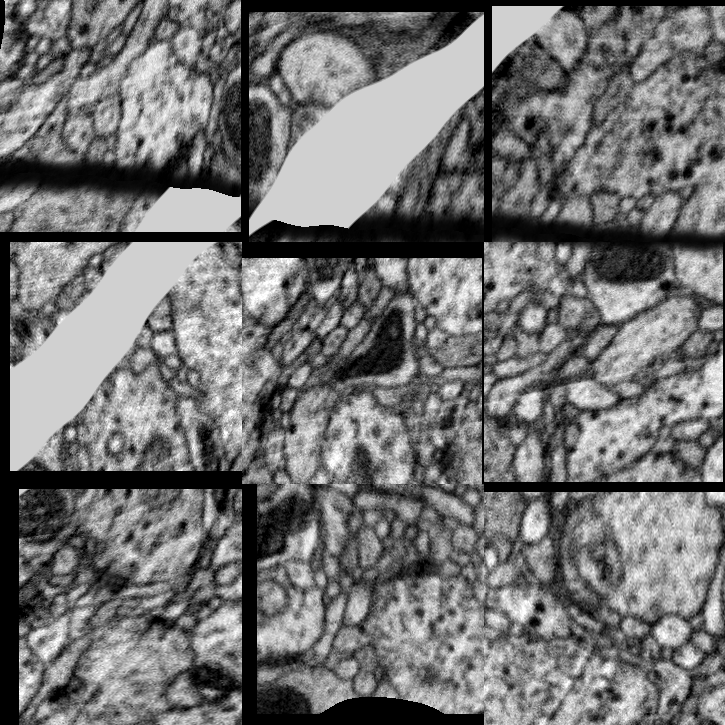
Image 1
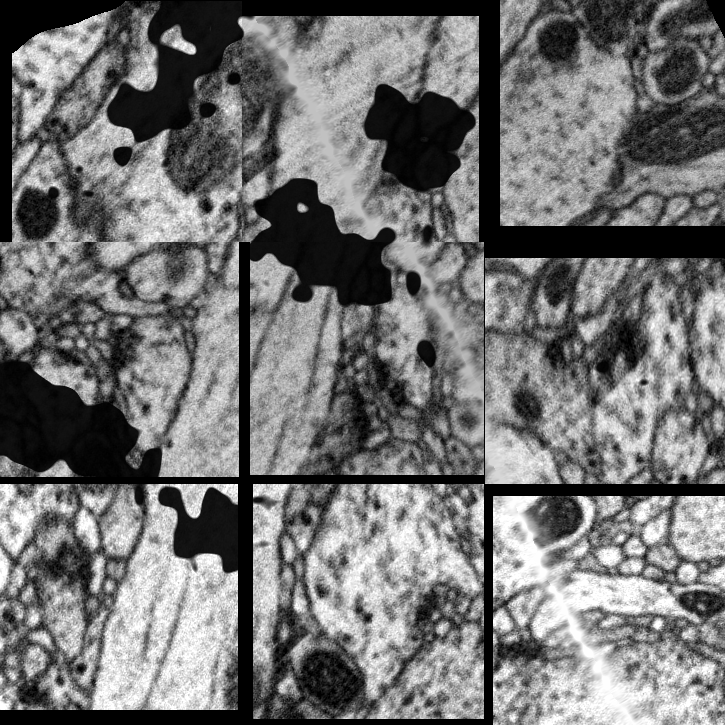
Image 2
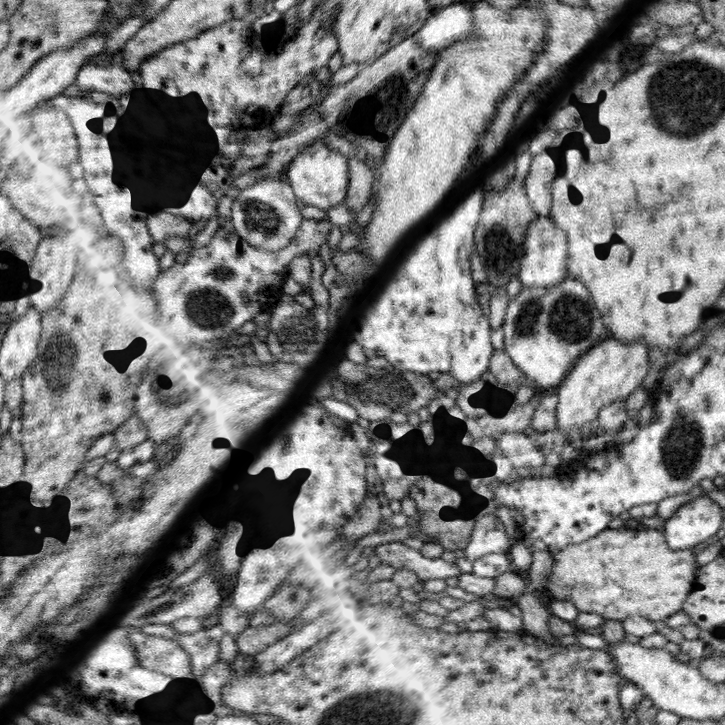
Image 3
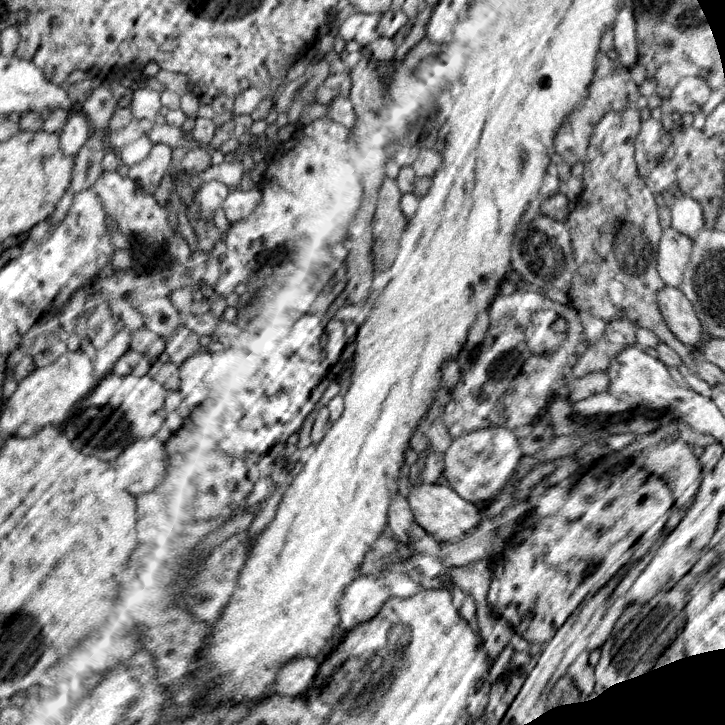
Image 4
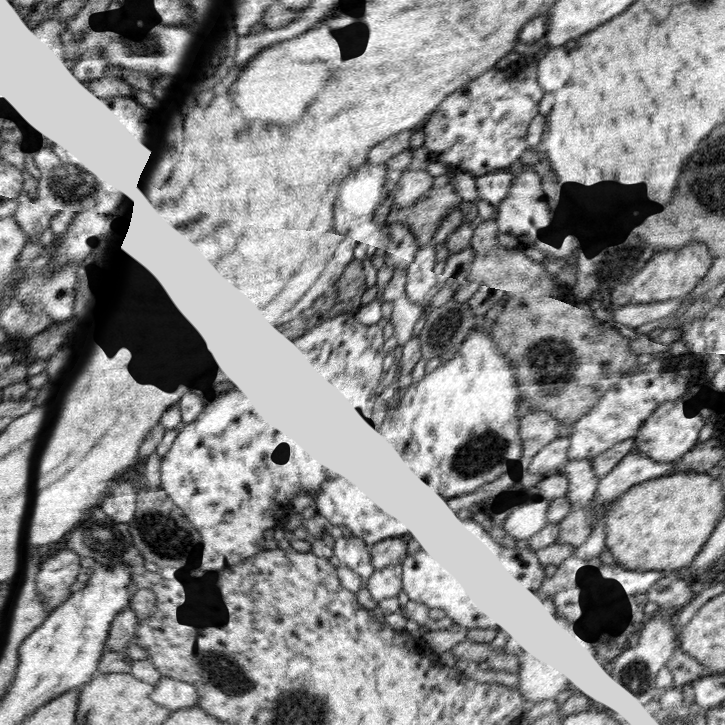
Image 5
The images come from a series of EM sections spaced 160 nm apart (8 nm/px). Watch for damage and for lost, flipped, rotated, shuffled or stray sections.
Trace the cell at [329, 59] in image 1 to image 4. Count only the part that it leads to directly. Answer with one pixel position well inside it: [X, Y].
[436, 511]

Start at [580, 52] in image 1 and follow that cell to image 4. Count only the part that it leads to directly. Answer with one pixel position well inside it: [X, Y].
[362, 597]

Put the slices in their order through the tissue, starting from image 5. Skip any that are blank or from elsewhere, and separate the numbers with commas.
5, 2, 4, 3, 1

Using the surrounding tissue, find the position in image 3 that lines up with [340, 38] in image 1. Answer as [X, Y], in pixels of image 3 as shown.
[342, 147]

